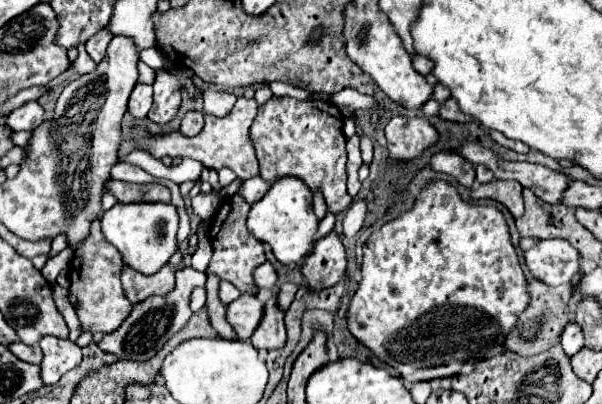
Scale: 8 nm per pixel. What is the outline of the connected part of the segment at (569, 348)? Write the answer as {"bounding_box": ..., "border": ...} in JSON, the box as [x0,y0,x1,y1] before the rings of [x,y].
{"bounding_box":[562,324,584,358],"border":[[[568,324],[562,332],[562,348],[566,352],[568,358],[572,358],[576,352],[580,352],[580,348],[584,346],[584,336],[582,330],[578,330],[578,324]]]}

